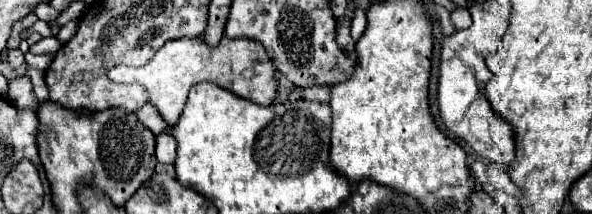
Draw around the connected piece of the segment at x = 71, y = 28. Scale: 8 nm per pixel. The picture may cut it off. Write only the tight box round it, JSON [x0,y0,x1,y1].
[56,20,78,44]

